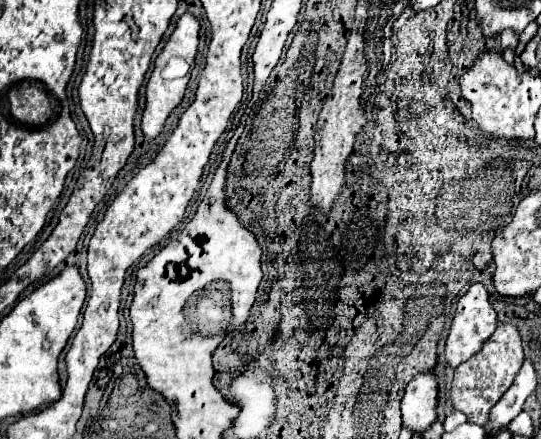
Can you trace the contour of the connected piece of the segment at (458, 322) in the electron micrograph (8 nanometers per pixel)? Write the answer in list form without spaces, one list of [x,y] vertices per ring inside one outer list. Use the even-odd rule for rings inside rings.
[[[471,284],[467,294],[463,294],[457,302],[455,318],[453,318],[453,324],[451,324],[451,330],[447,336],[447,344],[445,344],[447,362],[453,368],[457,368],[465,360],[469,360],[471,354],[477,354],[481,350],[481,346],[491,338],[495,328],[497,328],[497,314],[489,302],[489,294],[487,294],[485,286],[483,284]]]

